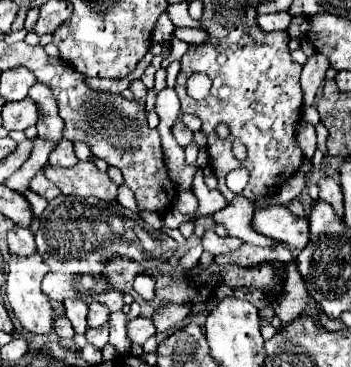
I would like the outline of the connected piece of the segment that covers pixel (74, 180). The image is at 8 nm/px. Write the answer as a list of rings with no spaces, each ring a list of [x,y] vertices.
[[[92,160],[78,162],[74,168],[64,170],[46,166],[44,174],[62,190],[62,194],[72,194],[80,198],[94,196],[108,204],[116,202],[118,184],[114,184],[106,172],[100,172]]]

